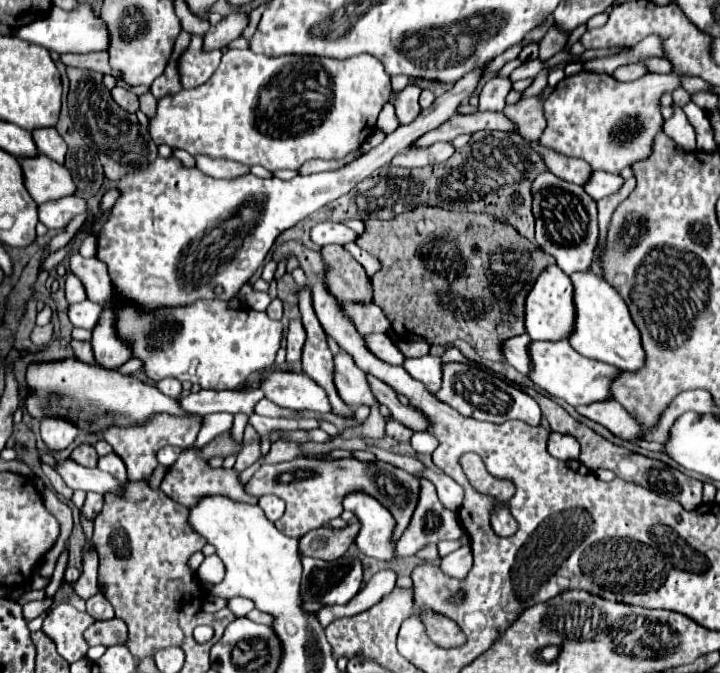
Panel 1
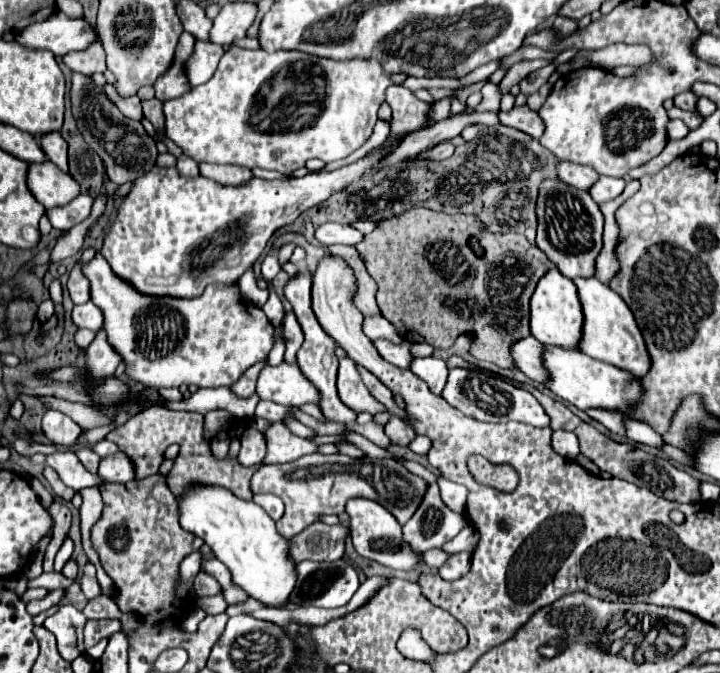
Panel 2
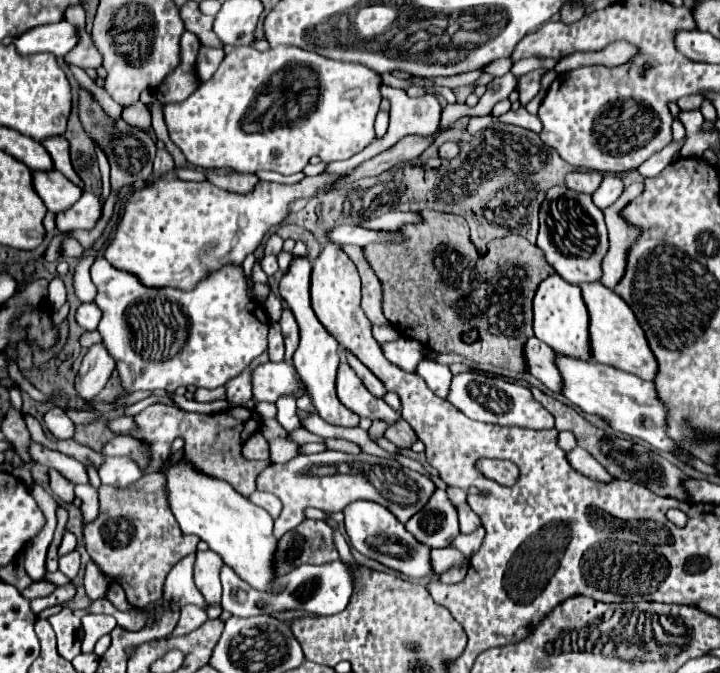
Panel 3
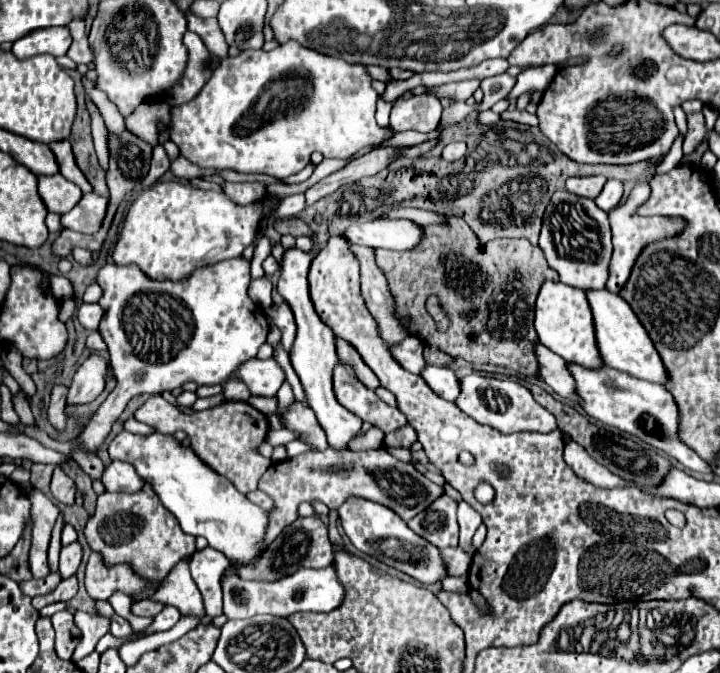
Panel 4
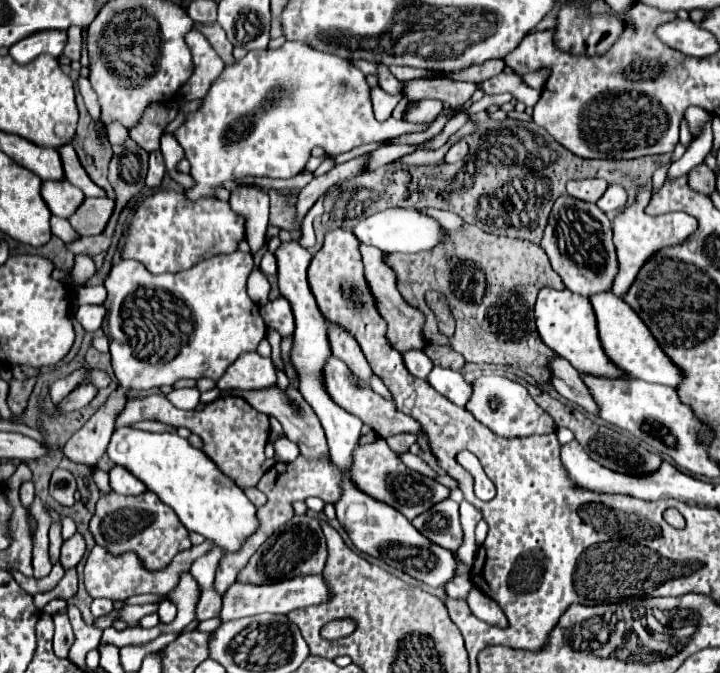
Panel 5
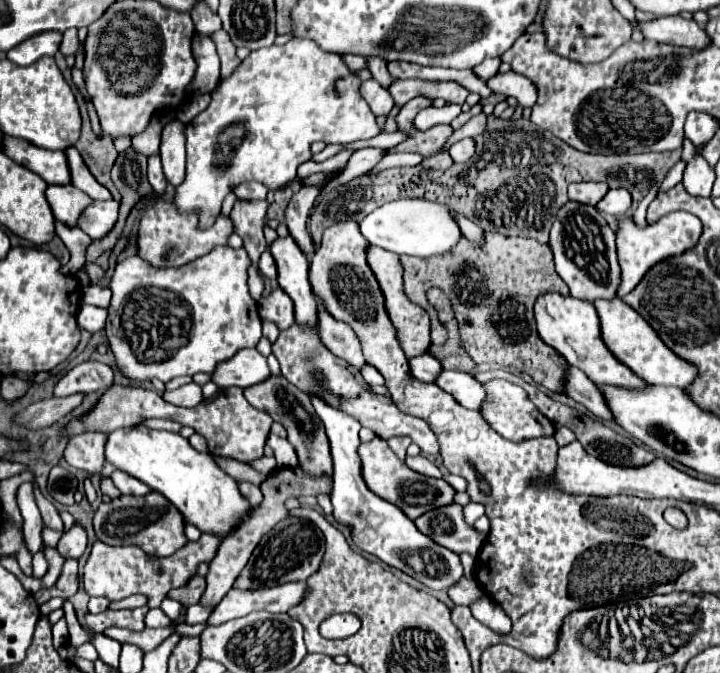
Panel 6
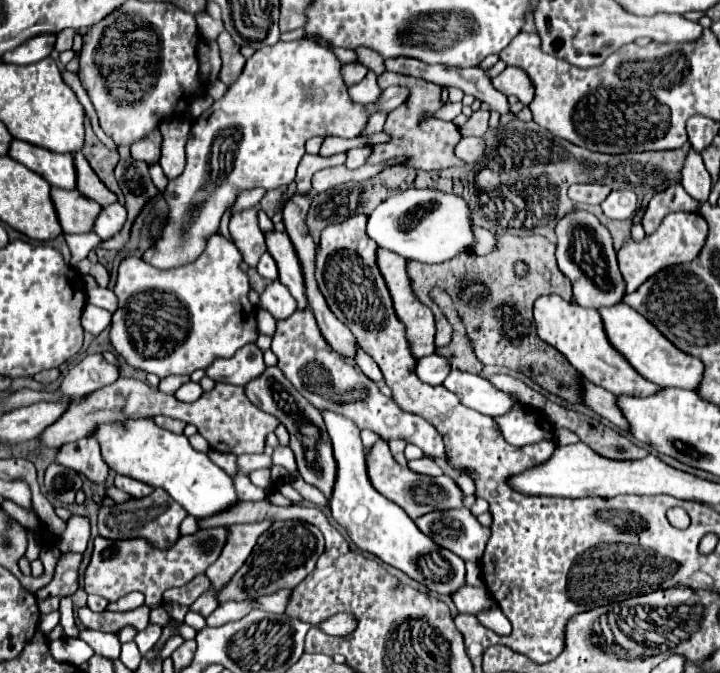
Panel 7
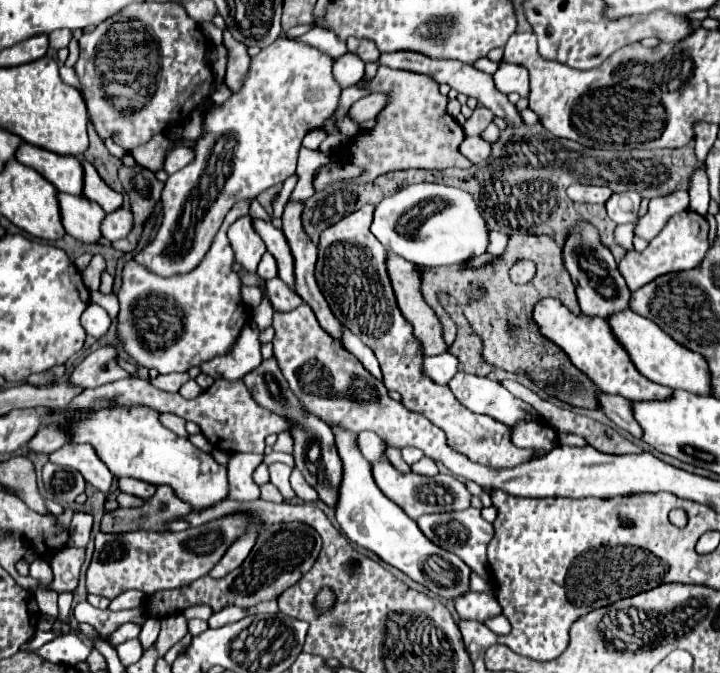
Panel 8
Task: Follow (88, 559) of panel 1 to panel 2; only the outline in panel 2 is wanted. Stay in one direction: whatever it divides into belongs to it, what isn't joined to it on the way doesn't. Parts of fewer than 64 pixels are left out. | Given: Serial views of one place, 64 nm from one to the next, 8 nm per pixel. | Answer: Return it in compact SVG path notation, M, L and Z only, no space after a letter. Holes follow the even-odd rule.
M92 562L86 564L86 568L84 568L84 576L82 576L82 580L80 580L80 586L82 586L82 592L86 594L86 598L96 598L98 594L102 594L100 584L98 584L96 578L96 568L94 568ZM50 572L42 573L39 577L35 579L30 579L28 581L28 588L43 587L48 591L58 589L58 588L67 588L69 586L69 579L63 576L62 573Z

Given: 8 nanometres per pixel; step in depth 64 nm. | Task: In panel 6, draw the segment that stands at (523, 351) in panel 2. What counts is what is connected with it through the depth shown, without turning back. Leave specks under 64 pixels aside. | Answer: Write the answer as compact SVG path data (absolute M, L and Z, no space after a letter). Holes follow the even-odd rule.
M578 368L568 370L564 390L566 396L586 406L594 416L614 422L614 414L610 414L610 408L606 406L606 398L602 398L602 390L598 390L598 386L582 370Z

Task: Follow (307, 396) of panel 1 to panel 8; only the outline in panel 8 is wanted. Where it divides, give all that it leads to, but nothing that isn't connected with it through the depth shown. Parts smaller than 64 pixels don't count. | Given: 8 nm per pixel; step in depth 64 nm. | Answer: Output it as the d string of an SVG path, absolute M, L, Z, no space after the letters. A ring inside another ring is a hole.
M254 320L246 322L246 330L242 330L242 338L238 338L238 346L224 354L222 358L212 358L210 362L202 362L202 372L212 378L226 378L238 380L244 378L246 372L254 370L262 362L260 354L260 340L258 340L258 326Z

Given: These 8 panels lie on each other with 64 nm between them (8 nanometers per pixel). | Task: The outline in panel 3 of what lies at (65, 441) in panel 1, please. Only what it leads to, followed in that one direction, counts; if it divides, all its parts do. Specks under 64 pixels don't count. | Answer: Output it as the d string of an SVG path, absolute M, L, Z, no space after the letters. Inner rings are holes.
M54 402L52 408L46 412L44 420L46 420L46 428L48 428L58 440L72 438L72 434L74 434L74 422L68 418L68 414L66 414L56 402Z

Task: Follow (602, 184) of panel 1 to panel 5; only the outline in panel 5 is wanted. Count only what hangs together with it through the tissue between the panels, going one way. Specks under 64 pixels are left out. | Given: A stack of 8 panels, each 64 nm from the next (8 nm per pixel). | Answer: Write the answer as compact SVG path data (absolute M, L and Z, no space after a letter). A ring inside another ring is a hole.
M608 186L608 190L604 192L604 196L598 200L598 208L604 210L604 212L610 212L610 210L622 210L628 202L628 194L622 186Z

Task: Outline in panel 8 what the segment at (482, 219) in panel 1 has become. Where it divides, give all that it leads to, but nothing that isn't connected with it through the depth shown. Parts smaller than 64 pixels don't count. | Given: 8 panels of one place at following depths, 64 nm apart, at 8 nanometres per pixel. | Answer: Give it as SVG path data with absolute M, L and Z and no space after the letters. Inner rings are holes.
M512 234L506 252L500 256L494 266L486 266L486 282L482 283L482 268L460 270L460 266L440 266L440 268L424 268L422 276L422 294L428 306L436 312L444 328L444 342L450 346L456 338L456 324L448 316L448 312L440 306L438 294L446 292L458 300L468 318L470 326L483 341L482 355L486 362L506 372L528 376L538 388L542 388L548 396L554 396L570 406L598 410L598 386L578 370L568 354L558 348L554 342L544 338L538 330L538 324L532 320L532 312L538 300L542 298L558 298L570 312L580 314L580 306L576 300L576 288L568 270L562 264L562 250L550 236L532 236L532 234ZM518 260L532 260L536 264L536 276L532 282L524 286L516 286L510 282L510 266Z

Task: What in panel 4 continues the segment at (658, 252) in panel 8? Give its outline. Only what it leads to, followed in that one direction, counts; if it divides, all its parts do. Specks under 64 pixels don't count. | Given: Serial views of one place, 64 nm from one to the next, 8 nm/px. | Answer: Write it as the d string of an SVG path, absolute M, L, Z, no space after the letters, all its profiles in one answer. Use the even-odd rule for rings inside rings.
M647 182L638 183L630 192L628 200L608 214L610 226L612 226L614 254L612 254L612 262L610 262L610 278L608 278L606 288L614 294L618 294L622 290L622 286L626 286L626 278L630 278L630 270L634 268L634 262L636 262L638 254L642 254L642 246L646 246L646 242L672 238L674 234L680 234L686 228L684 218L642 218L636 210L638 210L638 206L642 206L646 202L646 198L650 198L650 186Z

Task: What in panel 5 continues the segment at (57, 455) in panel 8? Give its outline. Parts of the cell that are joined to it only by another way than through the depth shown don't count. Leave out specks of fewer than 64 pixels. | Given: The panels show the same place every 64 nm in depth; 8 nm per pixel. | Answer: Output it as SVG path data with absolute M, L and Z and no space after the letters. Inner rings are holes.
M240 250L230 254L216 254L214 258L198 262L198 266L182 270L178 274L152 274L144 266L140 266L140 262L134 260L120 260L112 266L110 274L104 280L104 286L108 290L108 300L104 306L108 314L102 324L102 330L110 342L112 368L120 382L120 388L116 388L116 392L110 394L106 404L100 406L100 410L66 442L62 452L68 460L84 464L88 468L94 468L100 462L114 432L114 418L124 406L126 390L172 386L180 378L198 380L202 376L208 376L212 380L218 380L242 352L256 350L258 342L266 336L266 324L260 316L258 306L246 294L246 278L252 268L252 254Z

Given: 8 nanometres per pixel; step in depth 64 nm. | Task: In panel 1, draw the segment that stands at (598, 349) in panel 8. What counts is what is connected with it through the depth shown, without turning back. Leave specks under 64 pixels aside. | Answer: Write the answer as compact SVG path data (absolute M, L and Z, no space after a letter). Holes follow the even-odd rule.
M548 266L536 280L534 290L526 298L526 332L532 340L568 340L574 330L574 286L570 278L556 266Z

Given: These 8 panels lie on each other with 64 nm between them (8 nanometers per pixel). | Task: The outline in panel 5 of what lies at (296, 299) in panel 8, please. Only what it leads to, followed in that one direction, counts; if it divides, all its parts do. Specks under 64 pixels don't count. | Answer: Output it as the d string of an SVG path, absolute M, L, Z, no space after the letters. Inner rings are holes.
M278 296L276 300L266 302L264 306L260 306L260 314L266 326L278 330L280 336L288 336L294 332L294 316L290 310L290 302L286 298Z

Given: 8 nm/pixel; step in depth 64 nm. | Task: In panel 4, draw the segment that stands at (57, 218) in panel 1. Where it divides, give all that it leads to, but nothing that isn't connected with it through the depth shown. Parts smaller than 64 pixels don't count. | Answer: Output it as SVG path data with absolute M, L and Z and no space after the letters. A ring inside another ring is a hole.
M84 194L82 200L62 216L62 226L82 234L96 234L106 216L106 208L108 198L102 198L98 194Z

